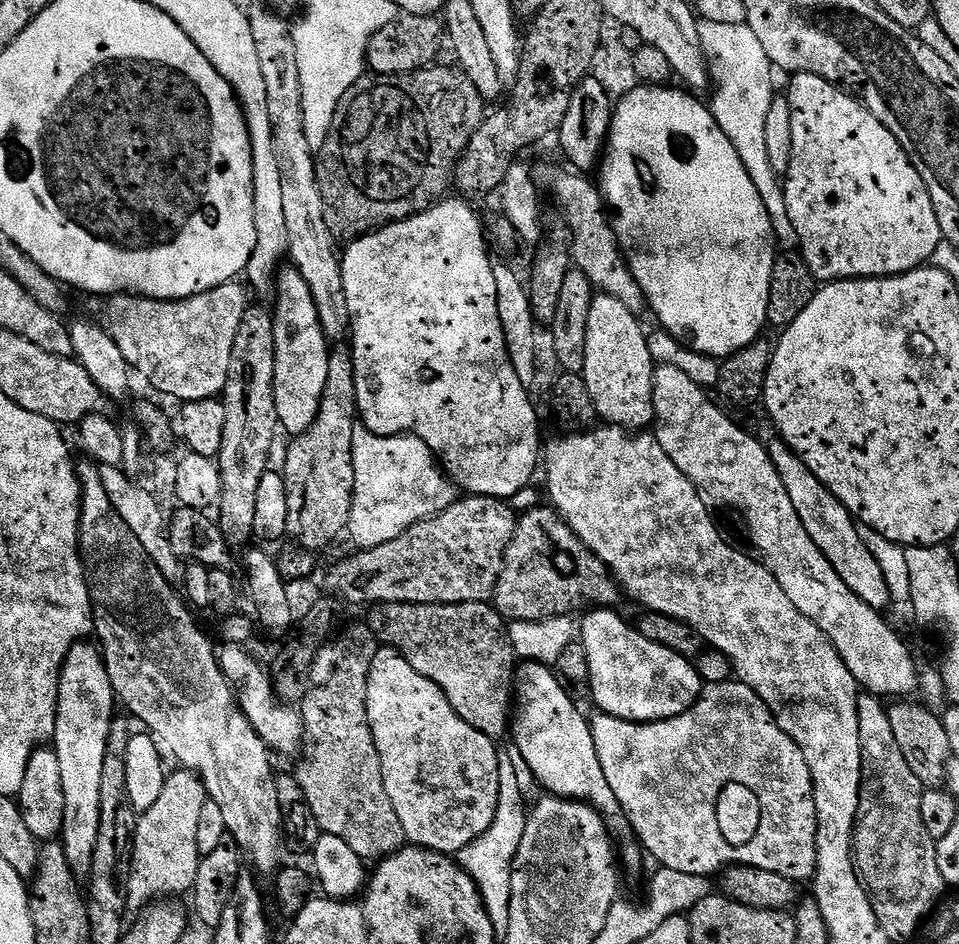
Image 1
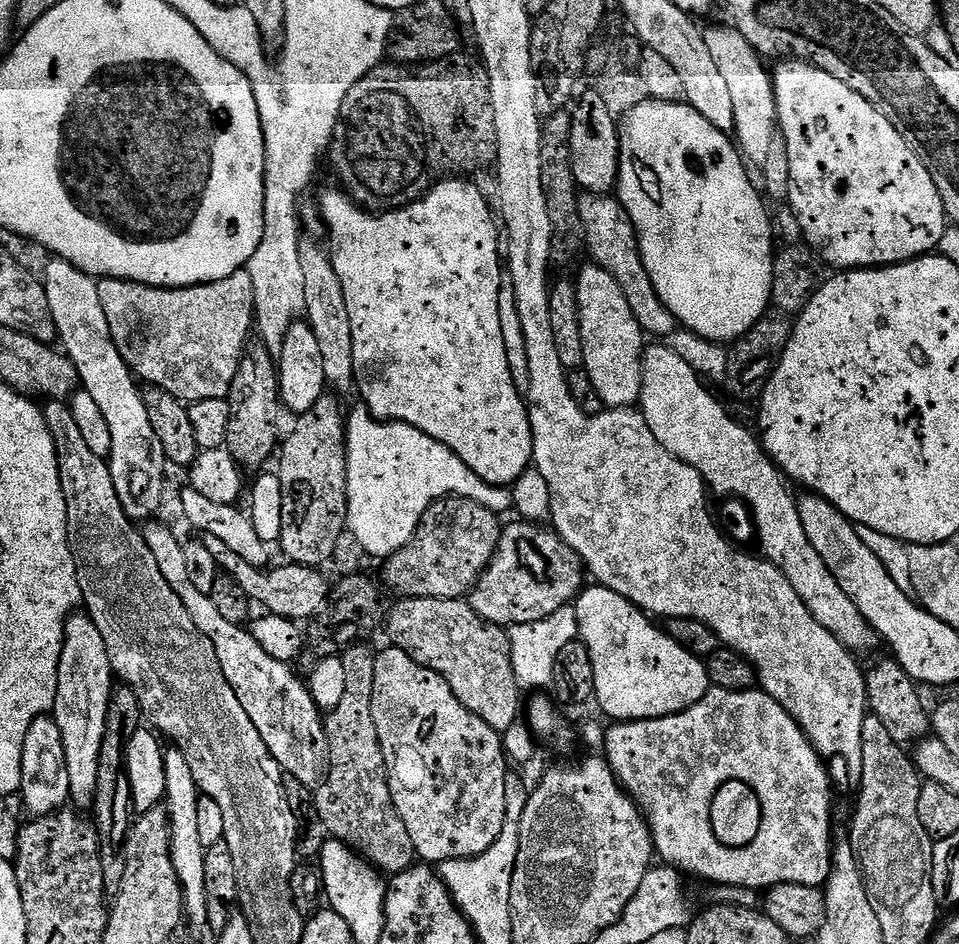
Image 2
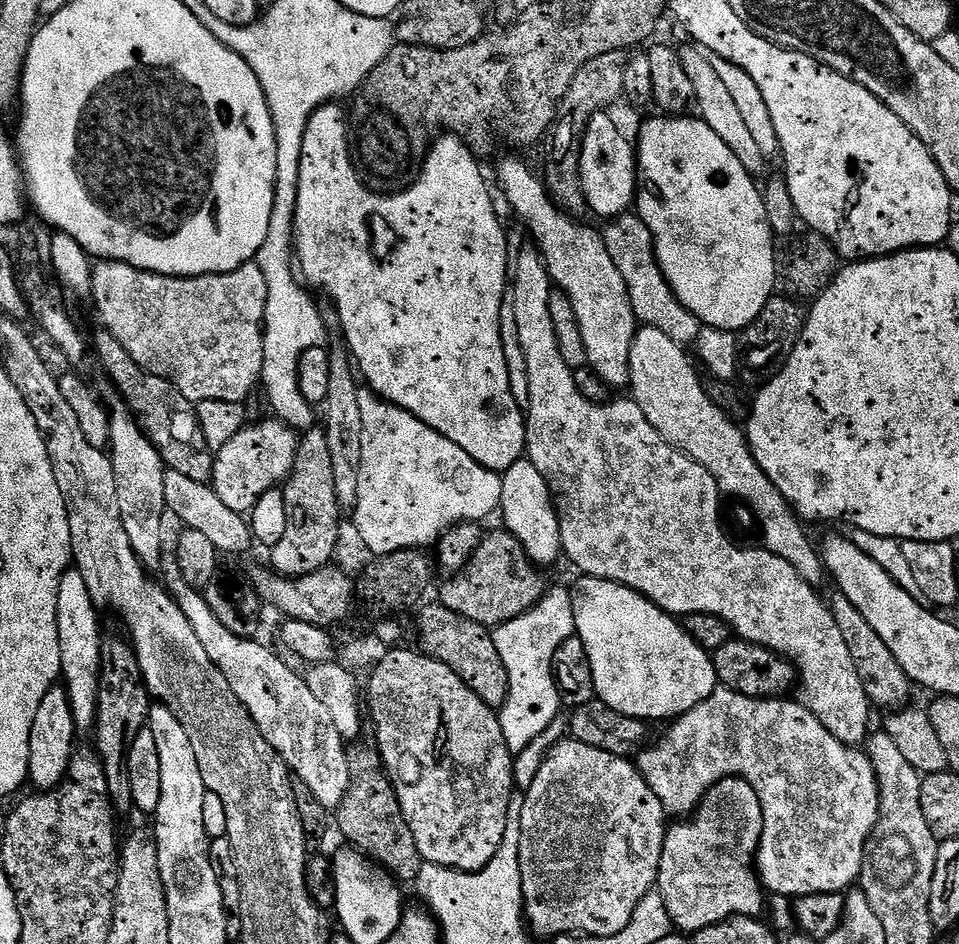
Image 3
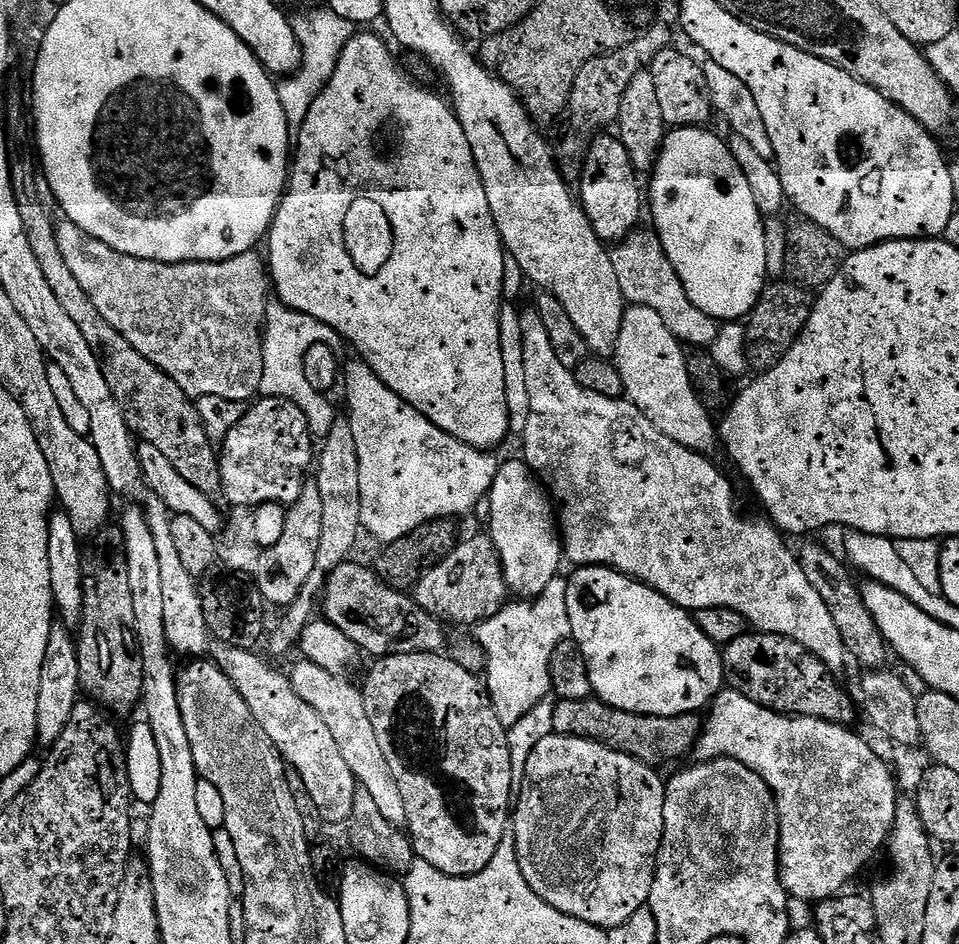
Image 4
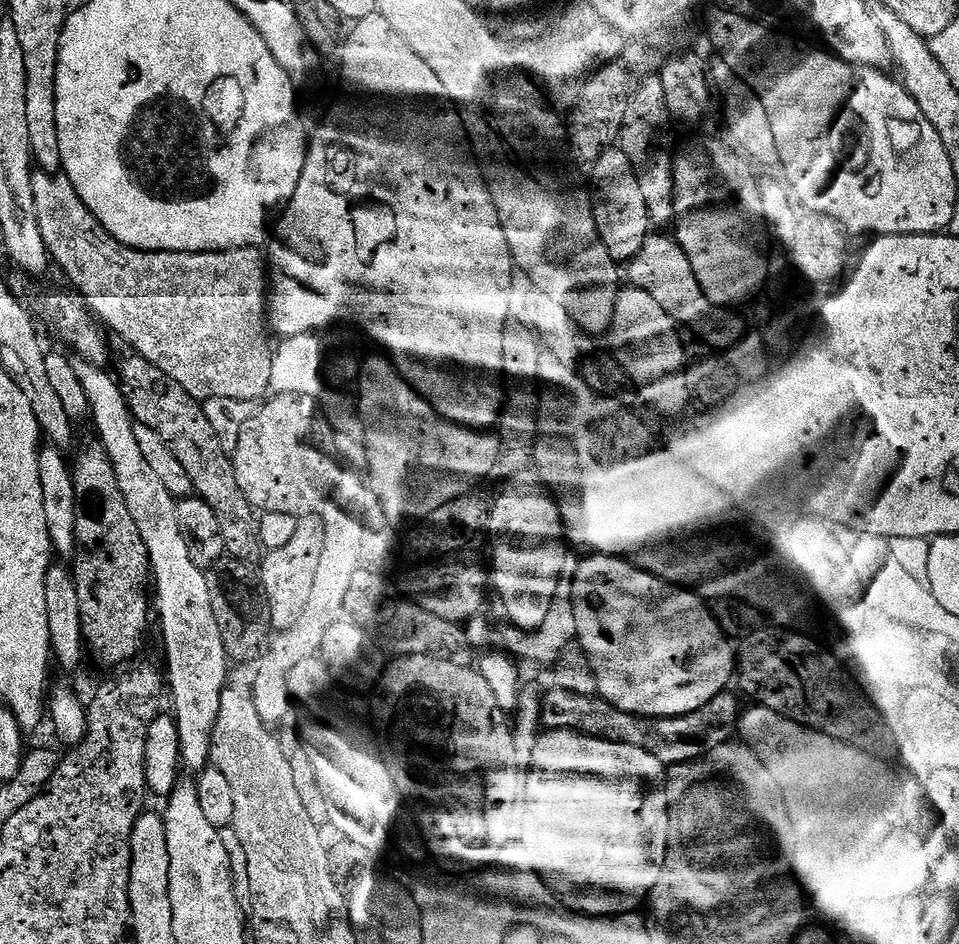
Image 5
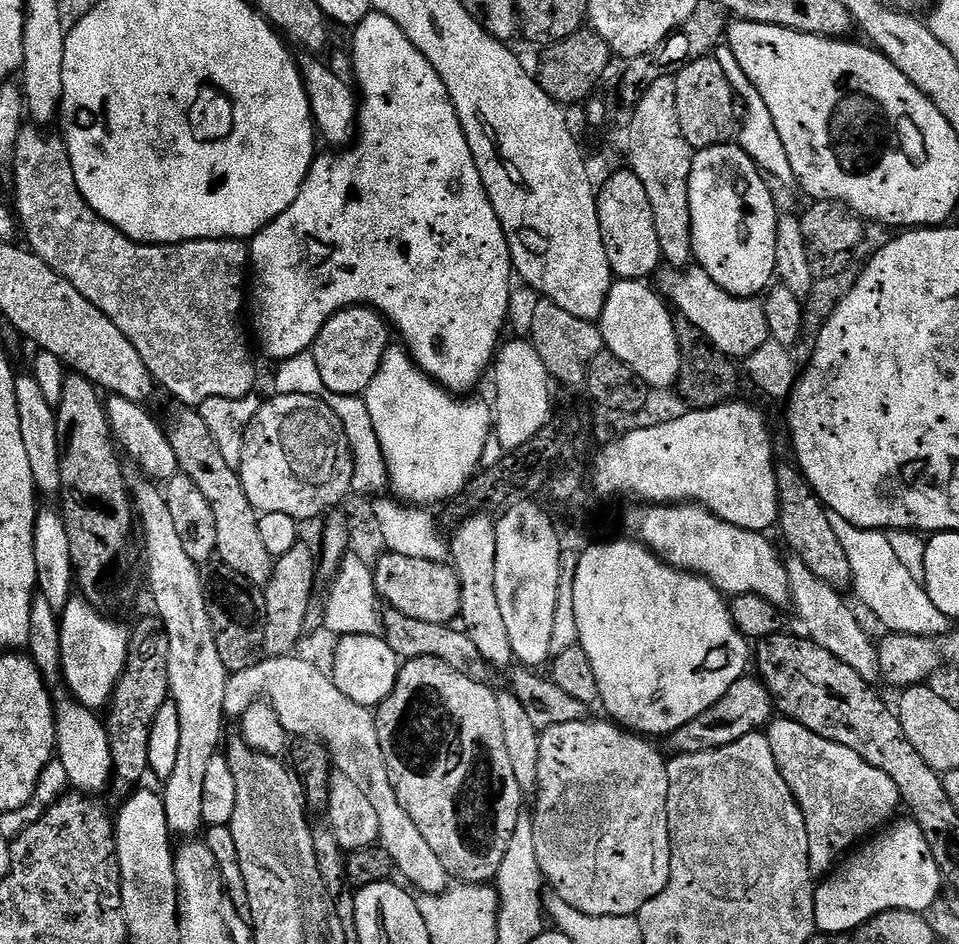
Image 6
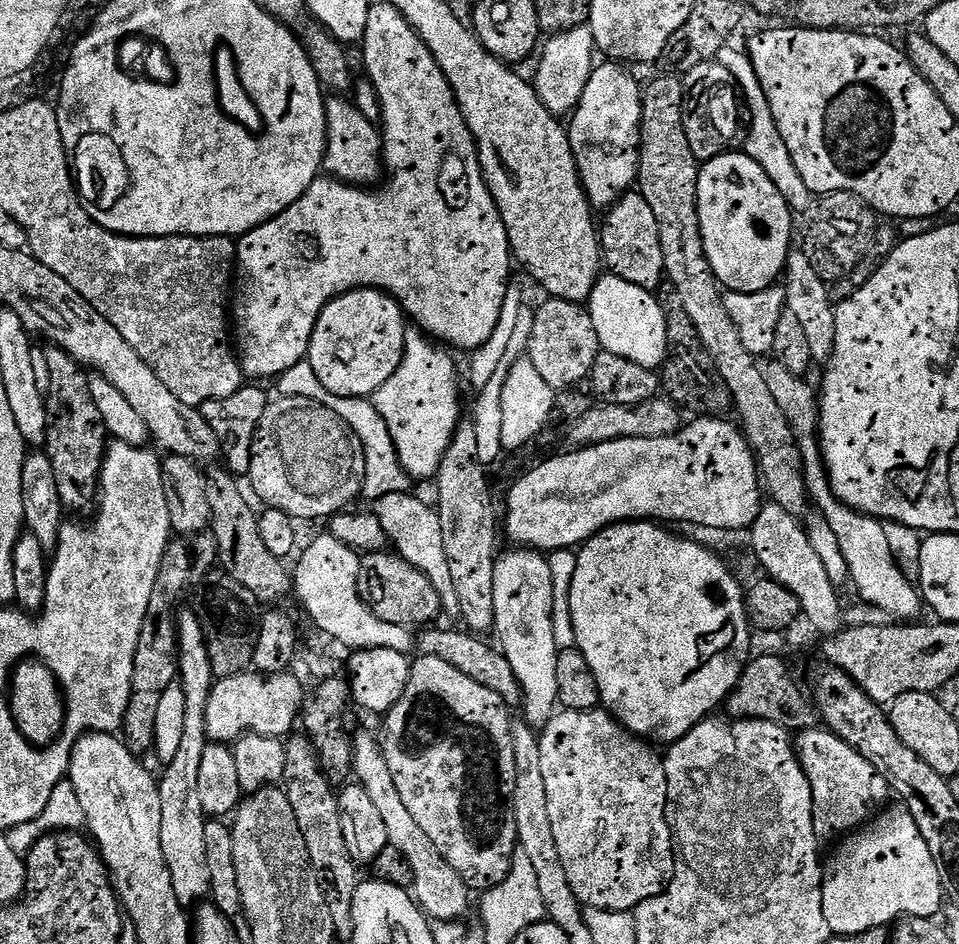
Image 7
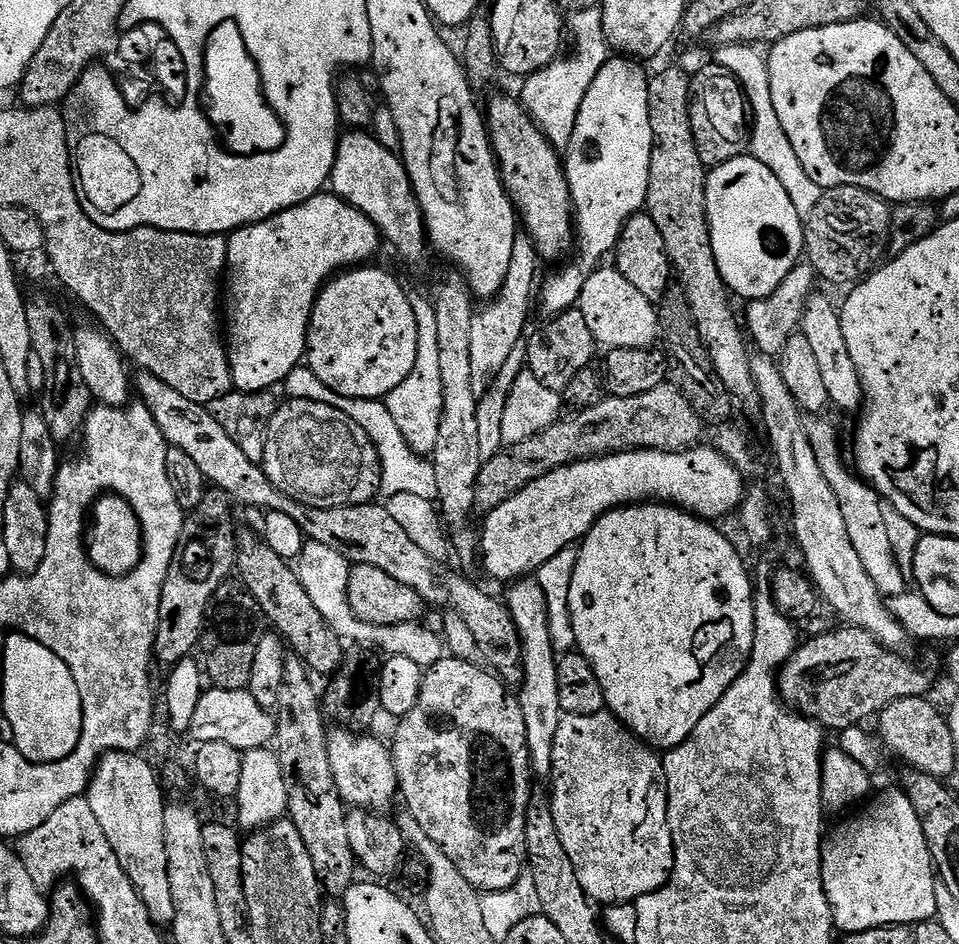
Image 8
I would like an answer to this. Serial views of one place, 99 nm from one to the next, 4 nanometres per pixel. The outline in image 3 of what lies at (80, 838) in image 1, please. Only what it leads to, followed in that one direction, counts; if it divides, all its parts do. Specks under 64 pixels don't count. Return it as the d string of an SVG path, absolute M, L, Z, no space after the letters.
M74 566L64 573L58 586L58 642L60 643L60 675L68 692L72 718L77 729L91 729L96 722L96 699L100 685L100 616L95 602L86 590L82 574Z

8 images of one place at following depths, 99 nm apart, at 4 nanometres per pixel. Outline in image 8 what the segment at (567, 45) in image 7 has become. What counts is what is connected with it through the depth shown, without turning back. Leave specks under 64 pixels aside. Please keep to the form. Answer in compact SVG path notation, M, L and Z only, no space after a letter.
M599 7L583 8L580 12L571 13L567 17L566 28L571 38L573 36L576 39L576 49L573 50L572 56L557 58L533 76L527 77L523 81L524 89L518 93L525 112L532 117L532 123L557 150L567 149L574 134L574 122L582 106L582 98L586 98L586 90L590 90L594 74L598 74L598 70L602 70L602 66L610 58Z

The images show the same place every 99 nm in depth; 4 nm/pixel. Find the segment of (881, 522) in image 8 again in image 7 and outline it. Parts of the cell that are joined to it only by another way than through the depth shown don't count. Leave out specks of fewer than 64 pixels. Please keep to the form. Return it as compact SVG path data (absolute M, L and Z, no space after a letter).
M777 362L769 363L763 365L766 387L774 402L778 402L782 414L786 414L790 430L794 430L796 445L804 459L804 481L808 487L808 495L815 507L817 504L821 508L817 509L827 521L830 530L834 530L838 546L842 546L842 558L846 558L851 587L860 591L859 599L863 603L886 610L886 614L897 621L915 621L919 617L916 615L920 608L922 609L922 597L917 588L920 583L919 571L924 544L921 533L905 524L883 524L875 516L855 512L849 504L844 504L837 498L828 477L828 468L824 464L824 453L820 451L820 401L817 389L813 385L811 388L803 375L791 373Z

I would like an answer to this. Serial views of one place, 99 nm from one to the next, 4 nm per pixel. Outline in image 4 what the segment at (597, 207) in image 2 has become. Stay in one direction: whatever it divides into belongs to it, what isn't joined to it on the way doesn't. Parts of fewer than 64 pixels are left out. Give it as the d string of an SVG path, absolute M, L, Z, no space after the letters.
M637 230L630 233L625 240L615 245L612 261L618 274L618 282L622 286L622 294L629 305L656 311L662 317L662 322L670 326L670 334L674 334L685 345L697 344L697 349L704 350L715 342L717 320L702 314L702 310L698 310L698 306L690 302L686 286L682 286L682 278L678 278L655 231Z

